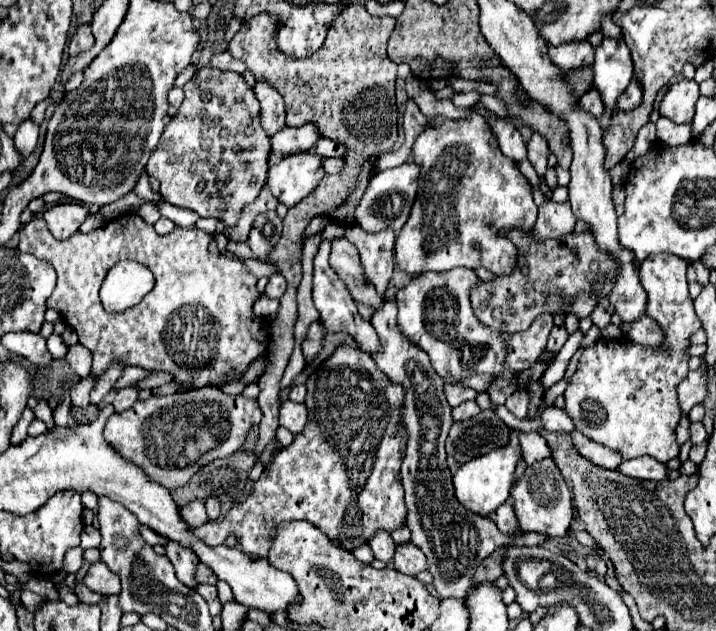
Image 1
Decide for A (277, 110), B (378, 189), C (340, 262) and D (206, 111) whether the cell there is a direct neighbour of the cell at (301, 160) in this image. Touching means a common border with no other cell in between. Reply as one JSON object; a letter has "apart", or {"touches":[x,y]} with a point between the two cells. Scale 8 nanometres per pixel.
{"A":"apart","B":"apart","C":"apart","D":{"touches":[266,176]}}

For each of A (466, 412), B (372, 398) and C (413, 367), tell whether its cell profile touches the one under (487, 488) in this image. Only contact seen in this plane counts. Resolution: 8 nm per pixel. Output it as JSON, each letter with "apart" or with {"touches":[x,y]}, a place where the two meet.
{"A":"apart","B":"apart","C":{"touches":[464,505]}}

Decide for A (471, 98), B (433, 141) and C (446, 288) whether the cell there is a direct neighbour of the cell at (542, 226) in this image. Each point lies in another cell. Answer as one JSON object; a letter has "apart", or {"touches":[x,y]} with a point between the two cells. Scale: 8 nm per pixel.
{"A":"apart","B":{"touches":[535,220]},"C":"apart"}

